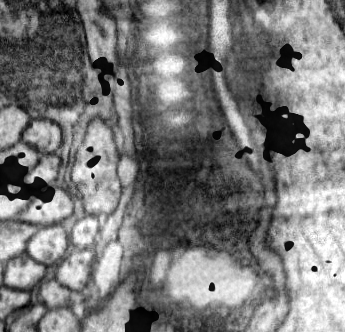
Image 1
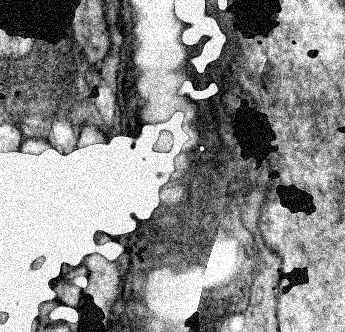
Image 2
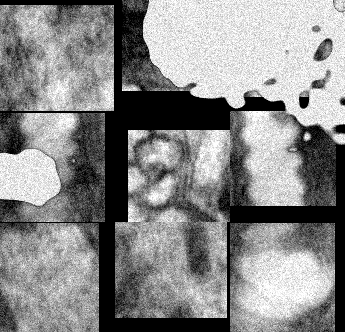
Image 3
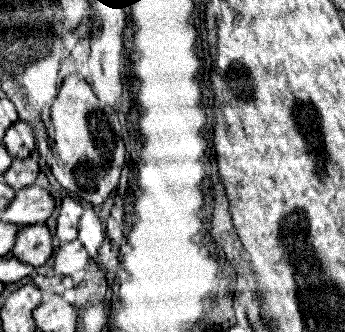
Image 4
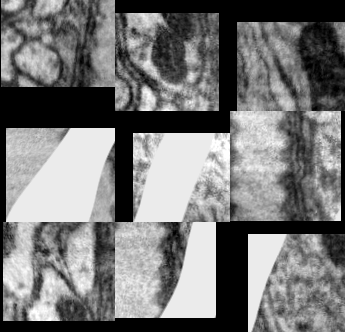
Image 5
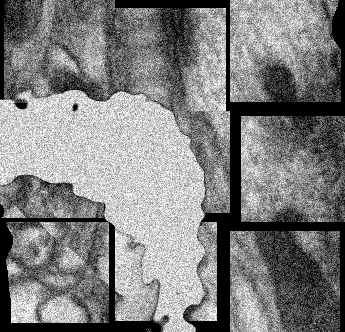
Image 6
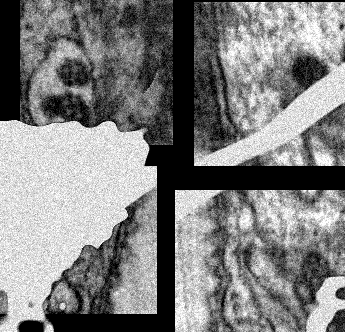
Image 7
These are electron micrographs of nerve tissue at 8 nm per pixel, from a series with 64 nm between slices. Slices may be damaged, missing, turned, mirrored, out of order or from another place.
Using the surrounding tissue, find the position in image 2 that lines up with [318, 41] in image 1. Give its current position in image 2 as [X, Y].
[322, 21]

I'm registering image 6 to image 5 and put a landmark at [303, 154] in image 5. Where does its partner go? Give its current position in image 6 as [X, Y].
[186, 46]

